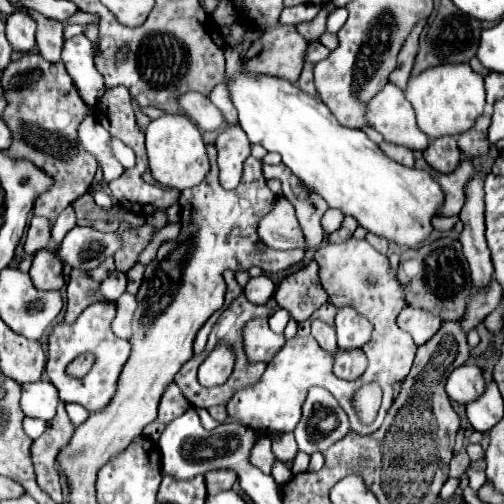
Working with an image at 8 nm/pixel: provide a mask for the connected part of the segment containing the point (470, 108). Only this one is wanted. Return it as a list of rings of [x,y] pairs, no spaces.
[[[444,63],[426,69],[424,73],[412,75],[406,87],[406,99],[412,103],[416,111],[418,127],[430,139],[442,135],[458,137],[474,125],[476,117],[482,115],[486,107],[486,89],[484,79],[478,73],[474,73],[468,63]]]

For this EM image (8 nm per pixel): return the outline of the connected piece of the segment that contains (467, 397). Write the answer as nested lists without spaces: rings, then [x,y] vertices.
[[[464,363],[452,371],[452,375],[446,381],[446,393],[452,401],[458,401],[462,405],[478,399],[484,393],[484,377],[482,369],[474,363]]]

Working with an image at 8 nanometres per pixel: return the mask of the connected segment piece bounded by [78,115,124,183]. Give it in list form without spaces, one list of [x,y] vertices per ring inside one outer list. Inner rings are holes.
[[[88,115],[80,127],[78,127],[78,139],[82,143],[82,147],[92,153],[96,157],[96,161],[102,167],[104,173],[104,181],[112,181],[116,177],[120,177],[124,173],[124,167],[120,165],[120,161],[114,157],[112,147],[110,147],[110,133],[96,121],[94,115]]]

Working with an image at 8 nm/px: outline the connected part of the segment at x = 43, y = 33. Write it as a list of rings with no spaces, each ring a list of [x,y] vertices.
[[[30,11],[30,15],[38,23],[36,43],[38,43],[40,55],[50,63],[60,63],[62,61],[60,53],[62,53],[62,45],[64,45],[64,37],[62,37],[64,25],[60,21],[52,21],[36,11]]]

